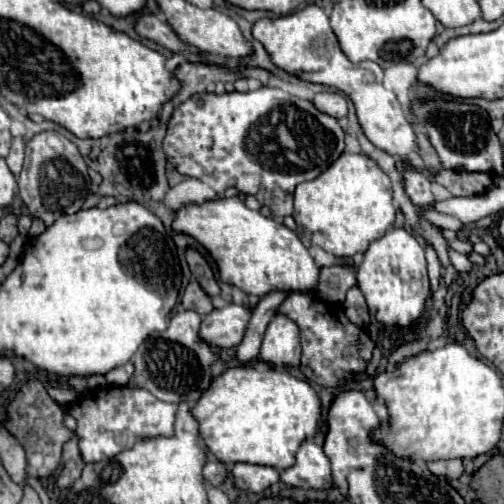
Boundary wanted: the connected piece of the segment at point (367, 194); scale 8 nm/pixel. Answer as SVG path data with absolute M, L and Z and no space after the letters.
M346 134L345 145L342 156L332 162L332 166L328 166L318 178L296 186L294 192L296 224L310 232L314 244L338 258L364 254L370 242L388 232L396 216L388 174L384 174L378 164L362 152L358 138Z

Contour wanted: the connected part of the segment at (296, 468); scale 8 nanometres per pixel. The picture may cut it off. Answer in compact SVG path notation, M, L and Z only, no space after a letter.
M304 440L296 452L294 466L280 472L280 480L298 488L328 488L332 486L330 460L314 440Z

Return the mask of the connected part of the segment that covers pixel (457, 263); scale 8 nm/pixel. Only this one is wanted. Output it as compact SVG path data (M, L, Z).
M448 248L448 258L450 258L452 266L454 266L458 272L468 272L468 270L472 270L472 262L468 260L466 254L460 254L460 252Z

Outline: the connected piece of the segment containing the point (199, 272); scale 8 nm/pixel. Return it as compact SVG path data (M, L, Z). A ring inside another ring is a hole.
M188 250L186 252L186 258L188 258L188 266L190 266L190 272L194 274L194 278L198 280L198 284L202 286L202 290L212 298L212 296L218 296L220 294L220 288L216 284L216 278L214 278L214 272L210 268L210 264L202 258L200 252L196 250Z

